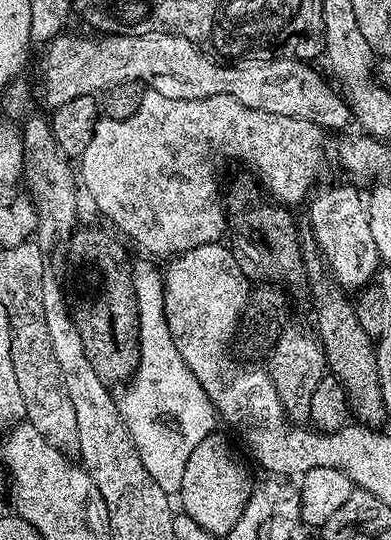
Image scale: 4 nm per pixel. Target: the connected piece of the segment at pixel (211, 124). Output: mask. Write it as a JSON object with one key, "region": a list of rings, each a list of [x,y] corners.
{"region":[[[148,89],[141,100],[141,108],[137,108],[137,112],[133,112],[133,116],[129,116],[125,120],[113,120],[112,118],[104,117],[95,125],[93,140],[89,140],[89,148],[85,148],[82,158],[78,159],[77,174],[81,179],[81,186],[85,191],[86,197],[88,194],[95,201],[96,208],[112,222],[110,225],[116,231],[124,230],[141,249],[148,250],[151,254],[178,256],[189,252],[193,248],[201,248],[210,242],[219,242],[222,239],[222,234],[224,237],[228,233],[228,213],[225,209],[224,199],[221,197],[221,186],[219,190],[219,165],[226,158],[232,158],[235,162],[244,162],[245,165],[252,166],[252,168],[247,168],[253,171],[254,177],[258,179],[264,191],[274,201],[288,208],[295,208],[298,202],[304,201],[303,203],[306,203],[309,195],[312,193],[311,185],[314,184],[315,177],[319,174],[319,165],[322,164],[323,157],[327,154],[327,137],[329,137],[328,131],[324,127],[318,126],[316,122],[301,120],[293,116],[277,116],[273,112],[249,108],[245,104],[241,104],[241,100],[237,100],[233,96],[218,94],[217,96],[209,96],[208,98],[177,100],[169,96],[161,96],[156,90]]]}

